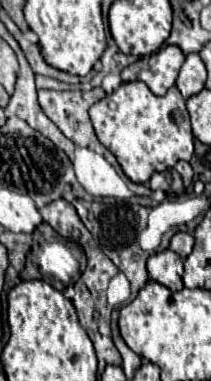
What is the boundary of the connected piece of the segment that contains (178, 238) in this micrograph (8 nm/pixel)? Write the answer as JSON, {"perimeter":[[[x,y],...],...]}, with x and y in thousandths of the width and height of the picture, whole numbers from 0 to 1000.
{"perimeter":[[[834,609],[806,630],[806,656],[825,656],[863,682],[910,661],[919,625],[891,609]]]}

